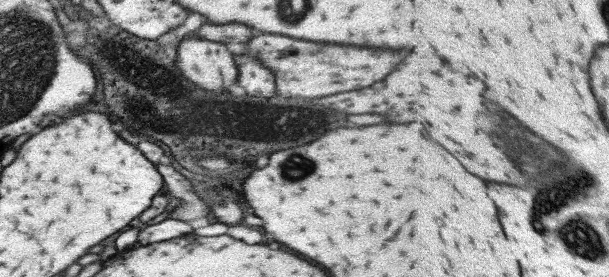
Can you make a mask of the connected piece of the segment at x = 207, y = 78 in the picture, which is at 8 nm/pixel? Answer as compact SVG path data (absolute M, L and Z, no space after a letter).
M184 38L178 45L178 67L182 75L200 89L218 93L228 90L238 80L238 62L224 43Z

